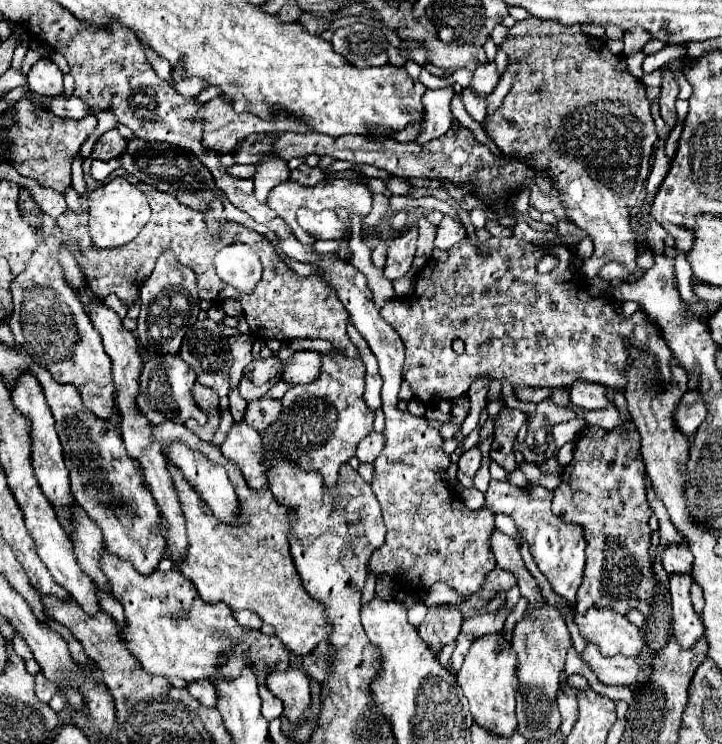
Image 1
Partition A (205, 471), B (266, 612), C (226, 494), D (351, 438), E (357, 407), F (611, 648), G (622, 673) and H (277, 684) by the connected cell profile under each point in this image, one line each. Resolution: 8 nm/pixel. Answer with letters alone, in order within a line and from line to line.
A C
B
D E
F
G
H

